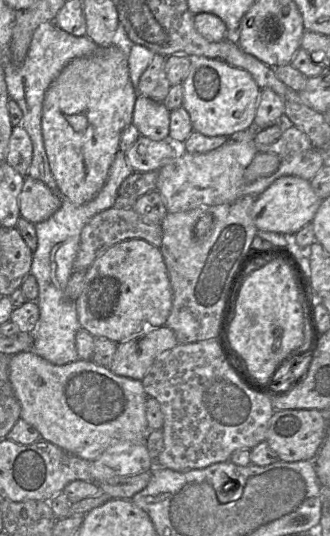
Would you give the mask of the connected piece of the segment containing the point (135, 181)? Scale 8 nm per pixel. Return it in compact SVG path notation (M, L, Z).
M158 171L133 172L120 185L114 208L129 209L144 194L156 190Z

